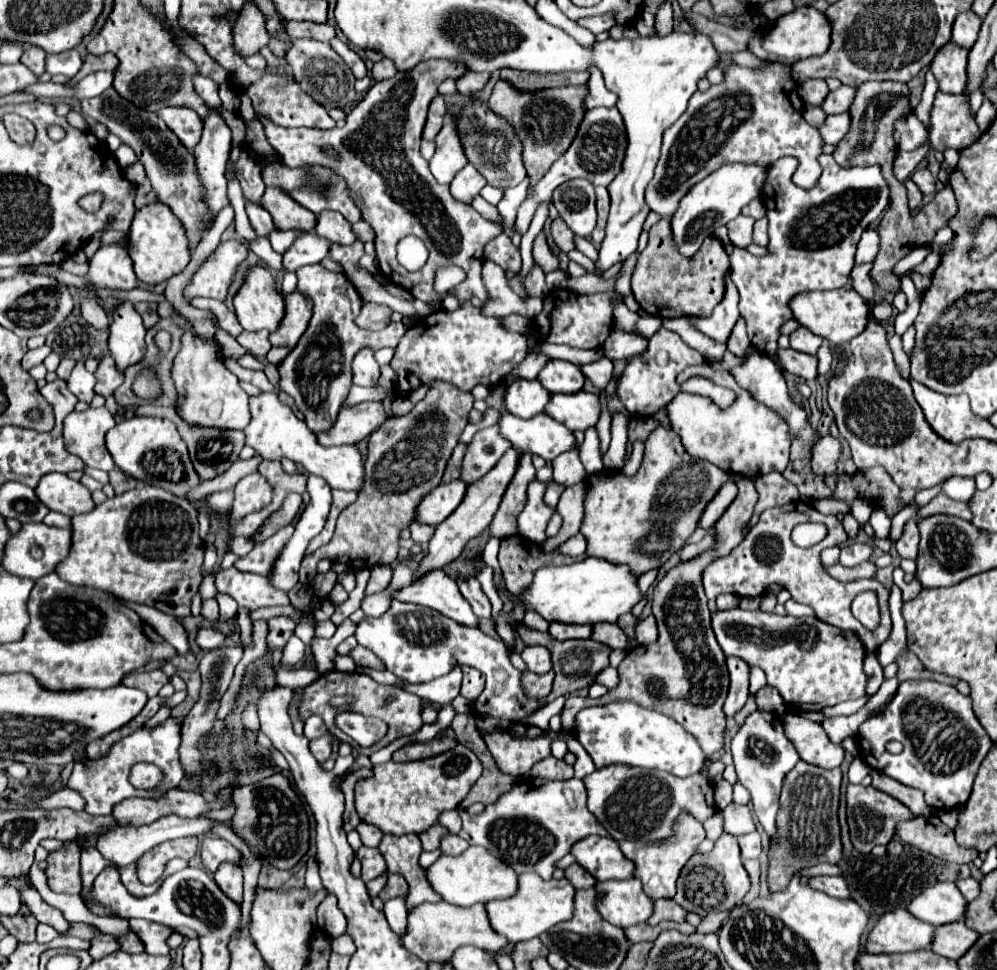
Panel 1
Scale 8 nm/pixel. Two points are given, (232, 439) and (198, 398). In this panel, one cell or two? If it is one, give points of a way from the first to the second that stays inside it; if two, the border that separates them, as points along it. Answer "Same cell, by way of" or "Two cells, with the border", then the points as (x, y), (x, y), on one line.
Two cells, with the border (175, 407), (177, 413), (187, 423), (203, 427), (216, 427), (244, 431)

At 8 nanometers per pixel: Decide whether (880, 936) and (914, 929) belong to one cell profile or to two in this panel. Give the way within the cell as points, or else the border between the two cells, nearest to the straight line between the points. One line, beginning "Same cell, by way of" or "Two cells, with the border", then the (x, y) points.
Same cell, by way of (897, 933)

